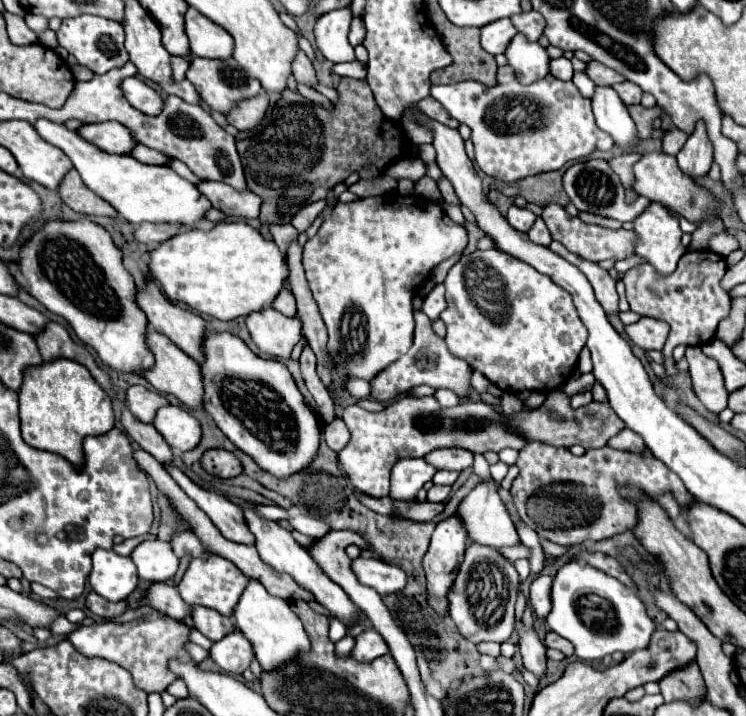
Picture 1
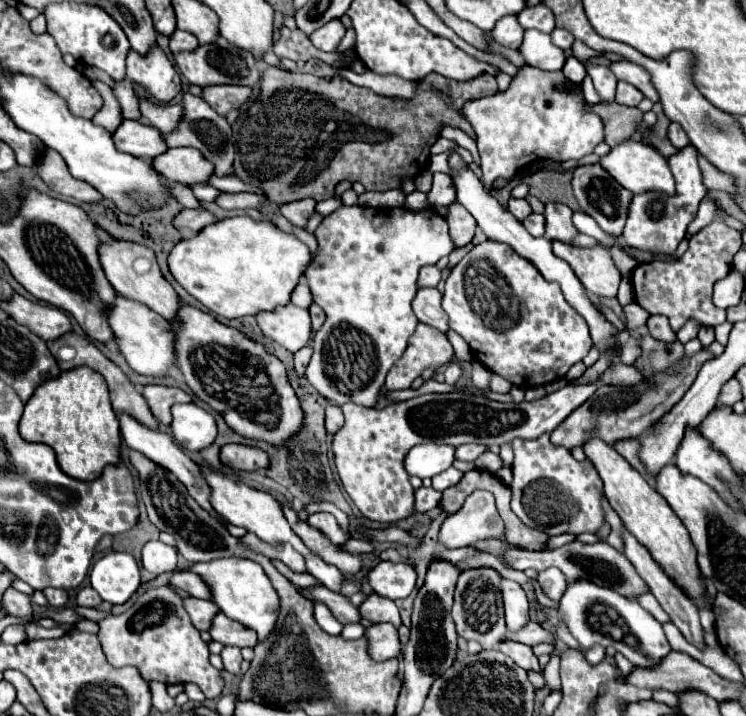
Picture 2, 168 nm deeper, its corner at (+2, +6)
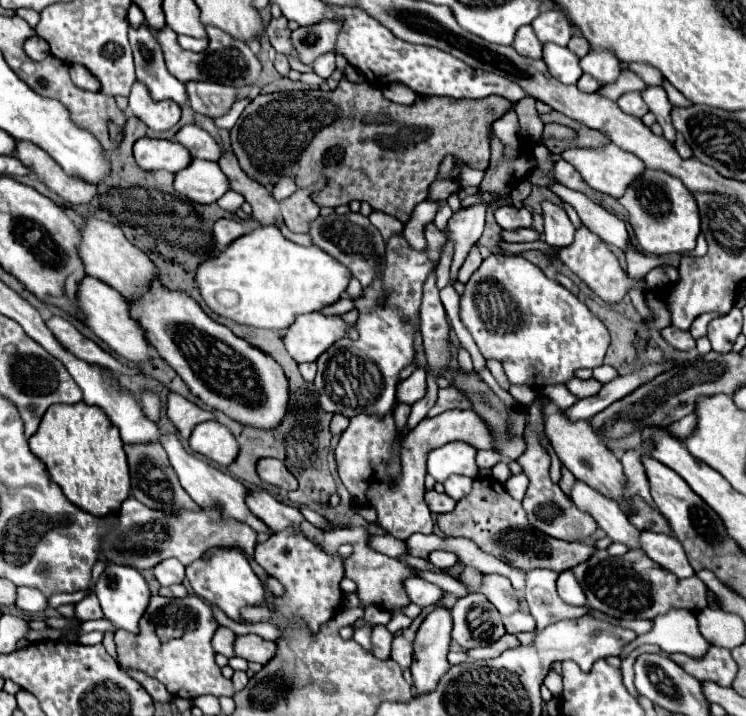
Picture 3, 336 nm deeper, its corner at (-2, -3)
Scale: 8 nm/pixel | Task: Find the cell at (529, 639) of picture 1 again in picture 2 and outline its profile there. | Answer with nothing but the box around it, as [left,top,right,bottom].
[502,579,530,633]

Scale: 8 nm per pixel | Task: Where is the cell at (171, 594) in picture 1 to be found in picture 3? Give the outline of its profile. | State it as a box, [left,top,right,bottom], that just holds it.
[212,628,236,658]

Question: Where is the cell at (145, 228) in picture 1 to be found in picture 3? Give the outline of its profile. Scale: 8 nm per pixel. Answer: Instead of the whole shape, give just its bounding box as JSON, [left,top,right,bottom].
[214,218,246,250]

